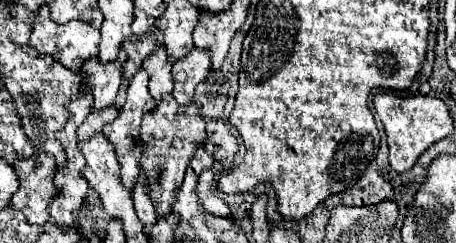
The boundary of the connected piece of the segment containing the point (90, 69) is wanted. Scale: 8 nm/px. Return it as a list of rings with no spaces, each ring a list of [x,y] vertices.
[[[120,50],[114,62],[102,64],[98,58],[84,62],[84,82],[82,90],[88,90],[94,96],[92,110],[104,110],[116,100],[116,92],[122,82],[122,66],[126,62],[126,52]]]

